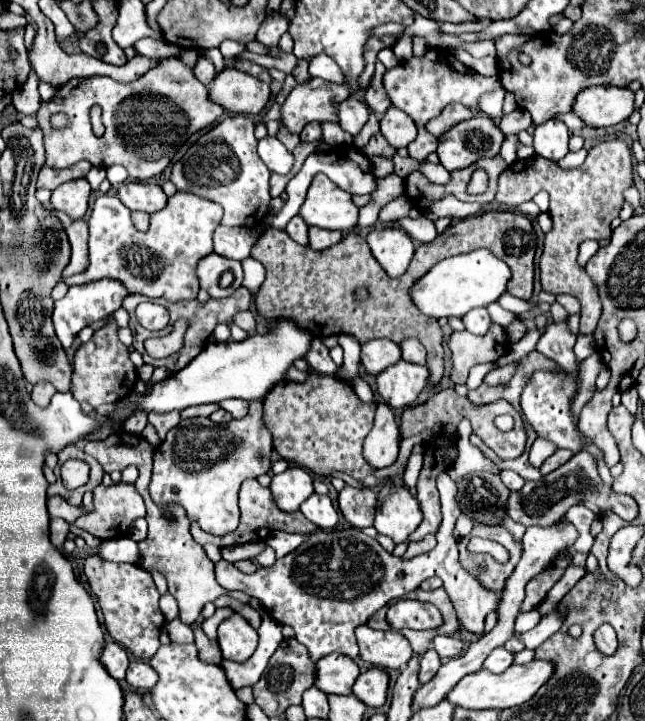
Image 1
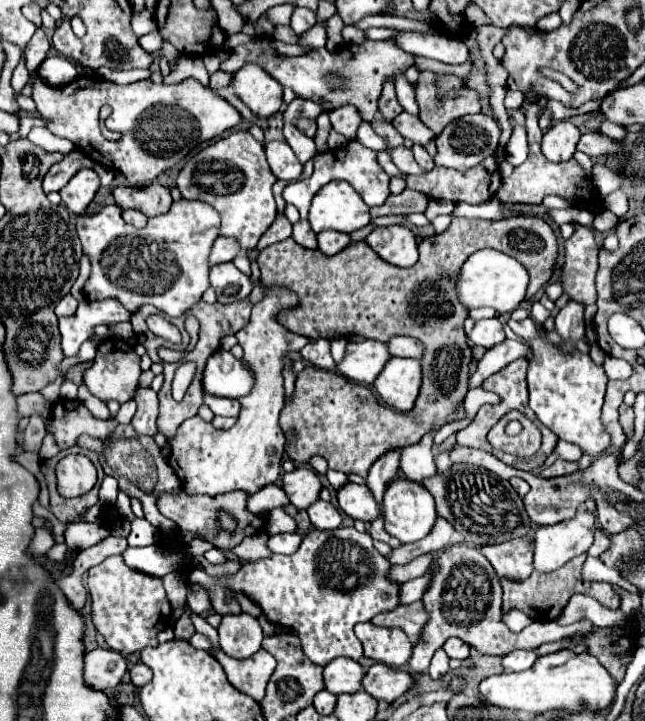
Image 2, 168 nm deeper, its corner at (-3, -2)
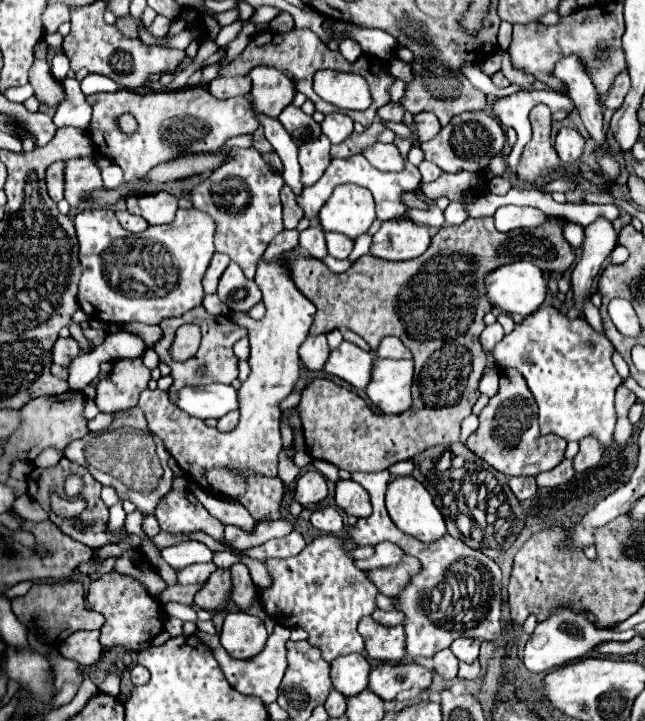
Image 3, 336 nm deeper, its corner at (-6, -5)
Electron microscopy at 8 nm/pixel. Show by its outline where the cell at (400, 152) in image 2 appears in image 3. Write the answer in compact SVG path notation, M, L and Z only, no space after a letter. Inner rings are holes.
M371 144L361 152L373 166L377 166L379 170L393 170L399 172L403 168L403 158L399 154L399 150L393 144Z

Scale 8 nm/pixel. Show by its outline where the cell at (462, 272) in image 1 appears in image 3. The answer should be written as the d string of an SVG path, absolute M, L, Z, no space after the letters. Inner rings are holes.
M513 262L487 276L487 292L491 304L503 312L529 316L547 298L547 280L535 264Z

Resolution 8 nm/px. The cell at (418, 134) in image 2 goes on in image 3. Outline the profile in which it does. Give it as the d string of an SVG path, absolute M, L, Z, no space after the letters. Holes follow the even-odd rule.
M421 112L421 114L415 116L415 124L417 124L417 130L419 130L419 138L423 142L421 148L425 152L425 160L431 160L443 172L463 172L463 170L467 170L467 172L479 174L479 172L483 172L483 168L487 168L489 160L493 156L497 156L505 146L505 134L503 134L499 122L485 112L463 112L459 116L453 116L453 120L443 128L441 128L435 114Z

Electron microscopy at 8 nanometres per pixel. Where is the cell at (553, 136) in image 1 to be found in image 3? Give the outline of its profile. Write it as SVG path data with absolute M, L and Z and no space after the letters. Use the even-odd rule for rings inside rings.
M561 128L555 138L555 150L563 162L575 162L583 154L585 140L575 128Z

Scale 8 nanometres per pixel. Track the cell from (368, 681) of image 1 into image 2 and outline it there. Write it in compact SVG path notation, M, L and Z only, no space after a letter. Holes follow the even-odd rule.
M376 663L368 669L362 687L378 701L388 701L392 703L394 699L398 699L404 691L408 691L412 685L412 675L402 671L402 669L394 669L382 663Z

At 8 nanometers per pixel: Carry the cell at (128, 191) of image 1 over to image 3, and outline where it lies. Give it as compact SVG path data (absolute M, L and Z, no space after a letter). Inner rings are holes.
M169 192L131 196L127 200L127 210L131 214L137 214L137 216L145 218L151 226L153 224L167 224L175 218L177 198L171 196Z

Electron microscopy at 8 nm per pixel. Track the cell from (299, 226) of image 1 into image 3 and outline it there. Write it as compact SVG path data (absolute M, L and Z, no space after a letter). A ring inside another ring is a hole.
M313 224L311 228L303 230L299 234L299 246L307 250L309 256L321 260L327 256L327 246L325 246L325 236L323 236L323 228L319 224Z

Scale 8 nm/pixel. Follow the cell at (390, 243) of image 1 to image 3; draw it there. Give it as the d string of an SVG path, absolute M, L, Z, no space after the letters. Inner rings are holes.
M411 220L383 222L371 242L371 254L383 260L411 260L421 256L431 242L429 228Z

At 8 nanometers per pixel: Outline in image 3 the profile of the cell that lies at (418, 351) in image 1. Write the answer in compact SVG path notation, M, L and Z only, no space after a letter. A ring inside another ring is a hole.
M387 336L381 340L381 344L377 348L377 356L381 356L381 358L411 358L411 352L401 344L399 338Z

